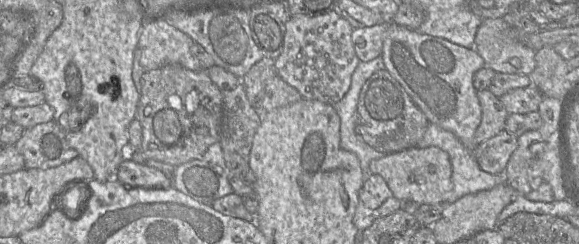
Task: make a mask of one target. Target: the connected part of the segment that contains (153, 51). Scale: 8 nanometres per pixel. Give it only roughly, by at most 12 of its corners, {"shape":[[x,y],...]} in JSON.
{"shape":[[166,20],[143,25],[144,71],[180,64],[204,70],[195,41]]}

